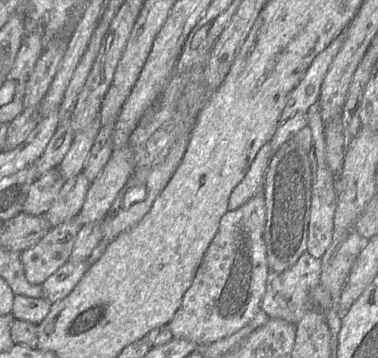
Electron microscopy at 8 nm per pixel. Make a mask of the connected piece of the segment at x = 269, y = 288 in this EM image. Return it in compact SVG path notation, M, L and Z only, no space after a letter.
M306 252L300 256L295 265L290 269L281 273L269 271L265 283L265 293L260 304L260 311L264 312L268 319L282 319L296 325L311 308L315 307L311 302L310 292L320 283L320 274L321 260L312 257Z

